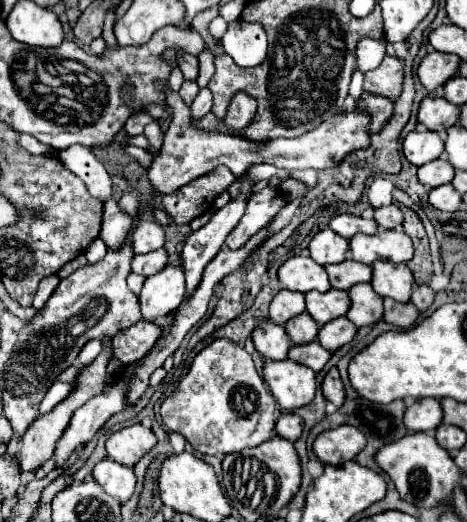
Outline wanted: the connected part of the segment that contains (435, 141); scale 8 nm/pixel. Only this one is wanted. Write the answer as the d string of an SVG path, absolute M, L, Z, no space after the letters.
M412 131L404 139L404 155L416 167L442 157L442 153L444 141L434 131Z

